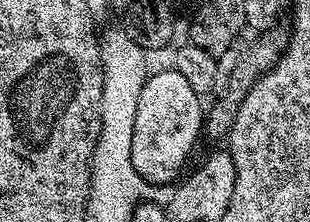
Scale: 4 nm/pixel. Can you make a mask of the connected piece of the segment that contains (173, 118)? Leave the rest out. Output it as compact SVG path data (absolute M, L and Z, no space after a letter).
M175 70L157 72L154 76L152 73L139 94L135 134L131 138L131 162L141 179L154 186L172 185L182 175L181 167L188 162L197 144L197 135L200 137L202 132L203 100L195 90L191 90L183 74Z

